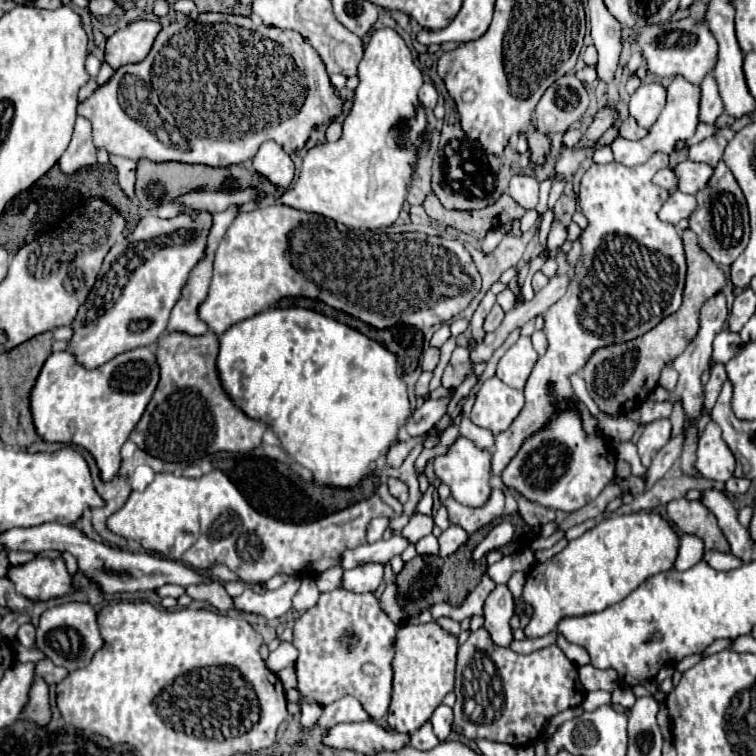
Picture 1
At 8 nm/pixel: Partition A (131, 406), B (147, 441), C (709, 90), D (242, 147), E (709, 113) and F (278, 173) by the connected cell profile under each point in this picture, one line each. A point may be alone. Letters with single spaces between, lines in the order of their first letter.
A
B
C E
D
F

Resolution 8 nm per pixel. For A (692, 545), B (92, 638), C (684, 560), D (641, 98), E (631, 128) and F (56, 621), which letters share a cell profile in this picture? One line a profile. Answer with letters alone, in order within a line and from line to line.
A C
B F
D
E

